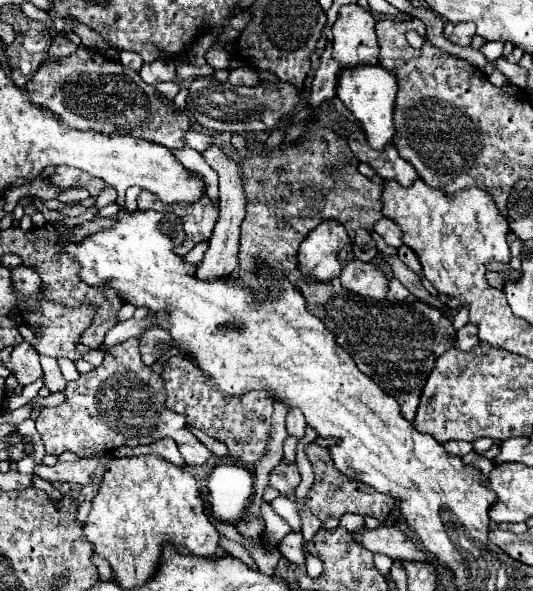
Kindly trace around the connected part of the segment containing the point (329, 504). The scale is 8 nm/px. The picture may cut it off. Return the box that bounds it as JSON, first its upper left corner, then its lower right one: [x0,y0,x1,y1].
[305,442,395,520]

